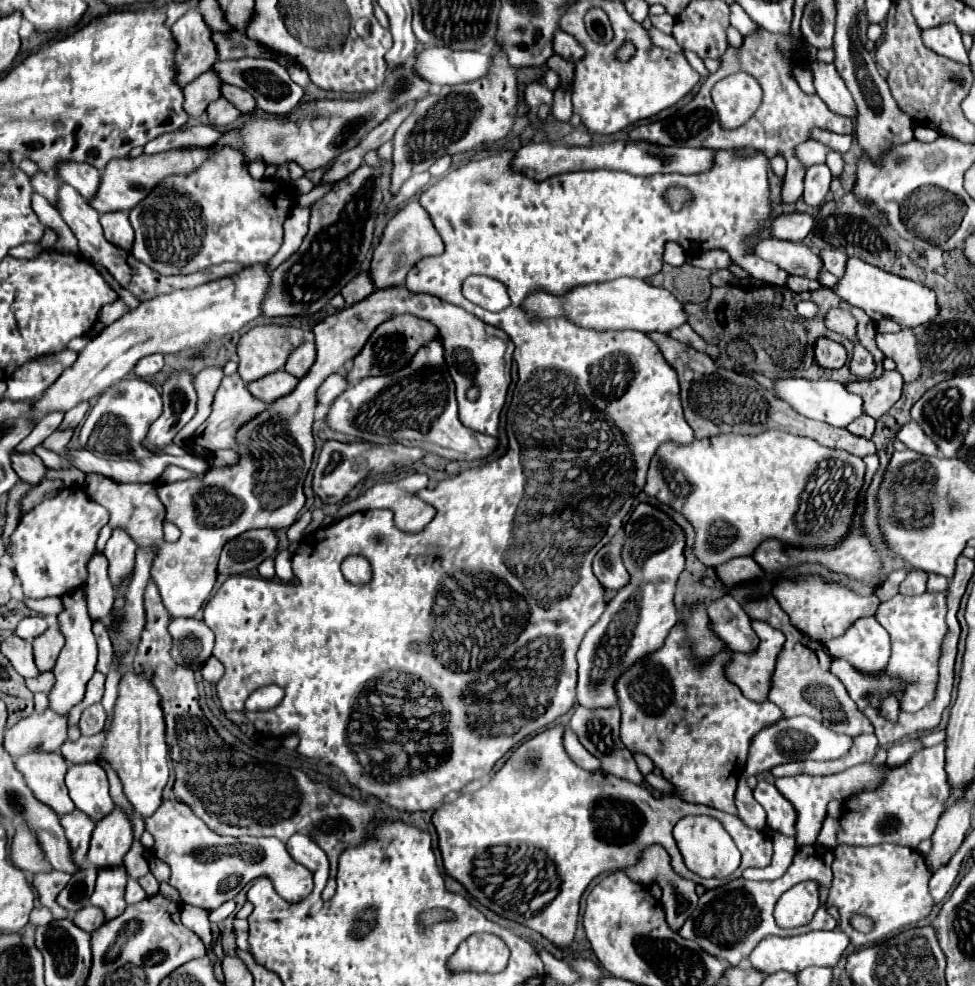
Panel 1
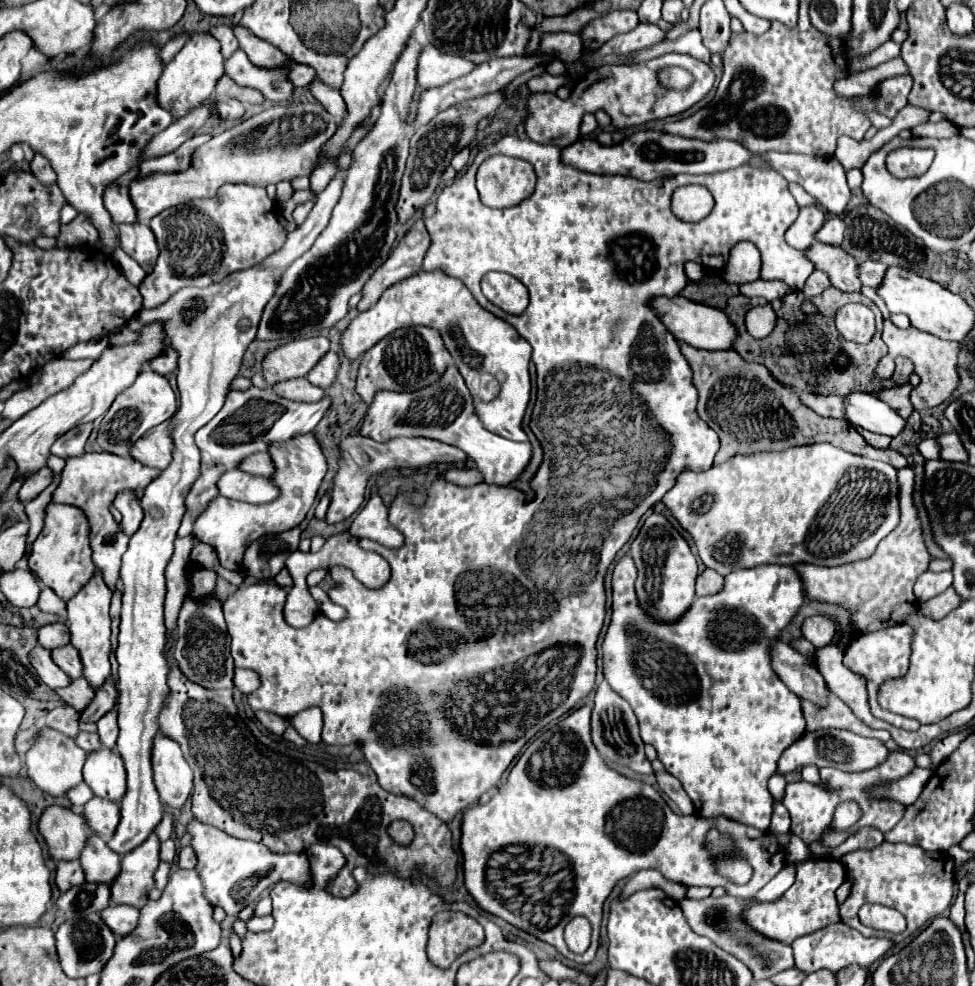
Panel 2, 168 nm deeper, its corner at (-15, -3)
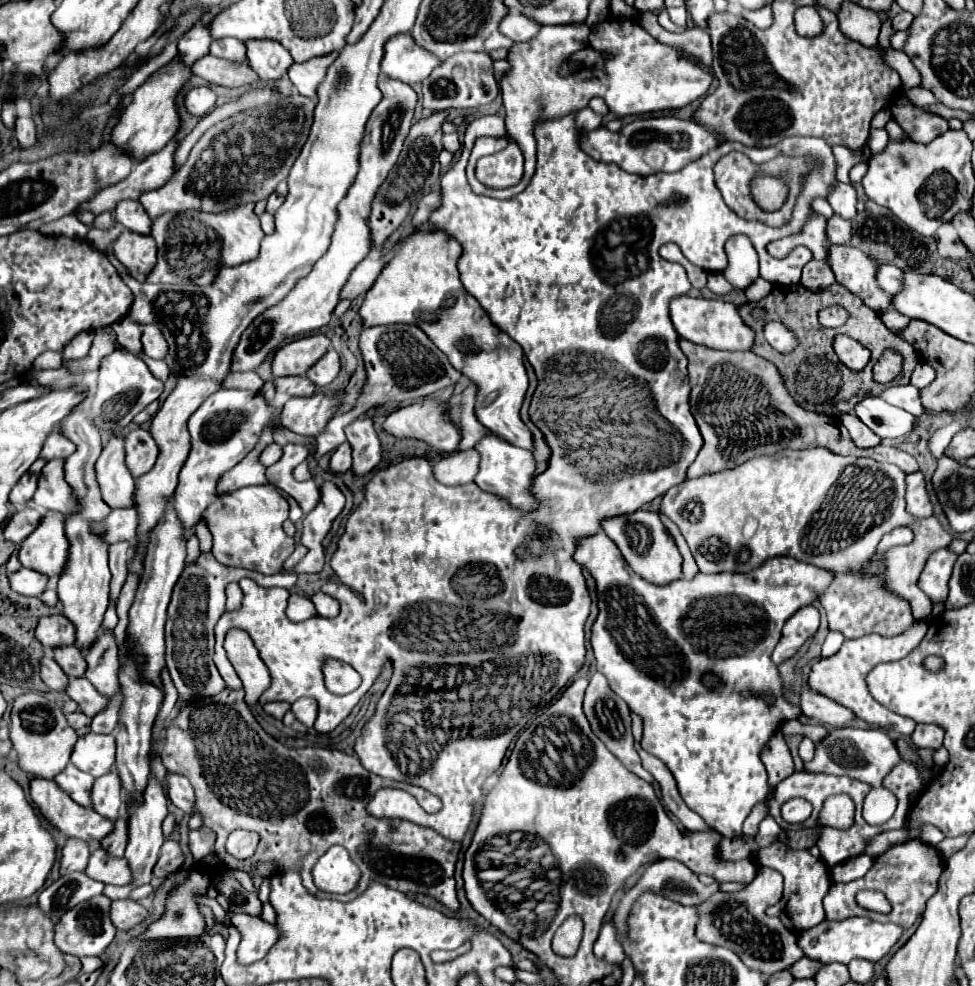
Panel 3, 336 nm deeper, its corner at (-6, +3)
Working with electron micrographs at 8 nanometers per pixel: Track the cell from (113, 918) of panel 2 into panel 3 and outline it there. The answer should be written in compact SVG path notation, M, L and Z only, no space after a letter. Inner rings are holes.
M116 900L110 910L110 918L118 930L132 930L136 924L144 922L148 916L150 912L142 904L132 900Z

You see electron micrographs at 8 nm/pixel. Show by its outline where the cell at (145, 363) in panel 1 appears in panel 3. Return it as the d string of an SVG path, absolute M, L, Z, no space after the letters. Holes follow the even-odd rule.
M154 324L142 326L142 346L144 346L144 354L150 358L156 358L156 360L162 360L168 354L168 344L166 344L160 328Z

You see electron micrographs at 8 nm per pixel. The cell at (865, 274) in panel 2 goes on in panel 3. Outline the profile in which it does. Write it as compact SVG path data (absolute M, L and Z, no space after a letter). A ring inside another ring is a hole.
M880 264L878 266L876 280L878 280L878 286L890 296L898 294L898 290L904 288L904 272L896 266L890 266L890 264Z

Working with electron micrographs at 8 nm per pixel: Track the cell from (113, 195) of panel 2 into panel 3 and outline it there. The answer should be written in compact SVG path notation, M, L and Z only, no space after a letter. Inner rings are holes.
M120 202L116 210L116 220L136 234L148 236L152 230L152 220L140 202Z

